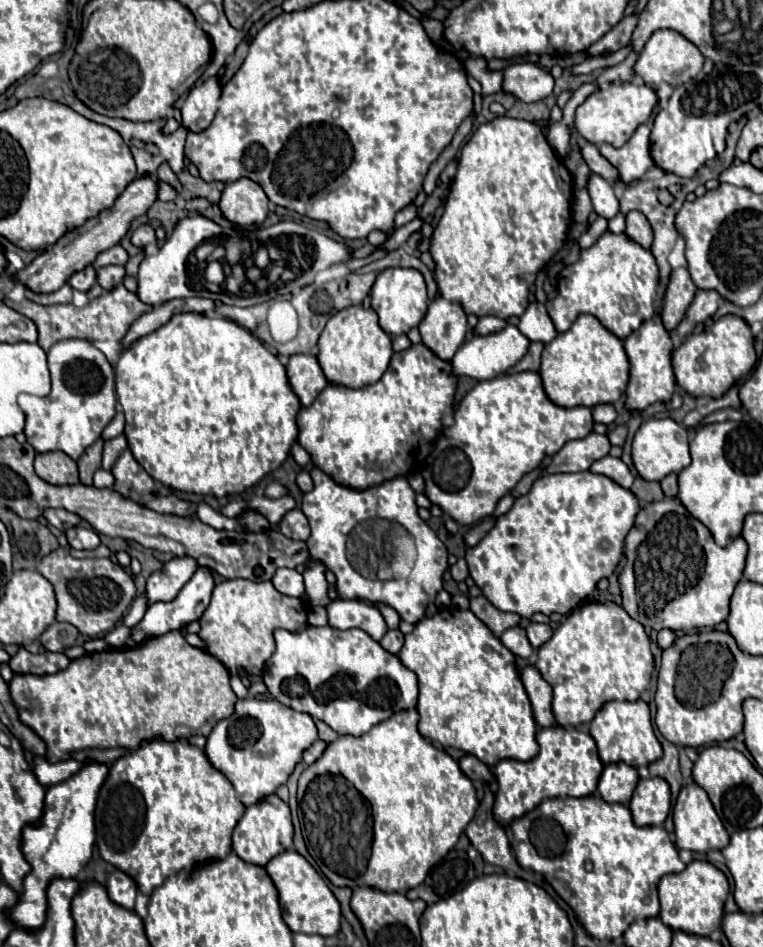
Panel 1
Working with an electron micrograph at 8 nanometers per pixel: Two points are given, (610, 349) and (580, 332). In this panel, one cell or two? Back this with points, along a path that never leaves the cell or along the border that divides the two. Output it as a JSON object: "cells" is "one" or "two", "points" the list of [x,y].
{"cells":"one","points":[[608,344]]}

